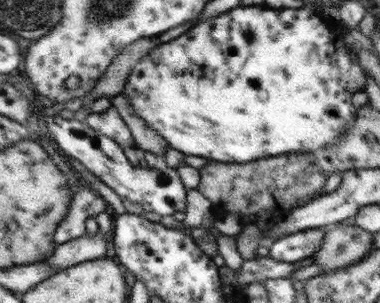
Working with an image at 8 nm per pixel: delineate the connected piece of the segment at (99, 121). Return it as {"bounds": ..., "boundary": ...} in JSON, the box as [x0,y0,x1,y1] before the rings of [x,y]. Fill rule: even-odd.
{"bounds":[87,104,138,150],"boundary":[[[113,104],[103,113],[91,113],[88,116],[87,123],[97,131],[103,132],[107,137],[115,139],[121,147],[131,147],[138,150],[131,126],[127,125],[127,121],[123,119],[123,115]]]}

